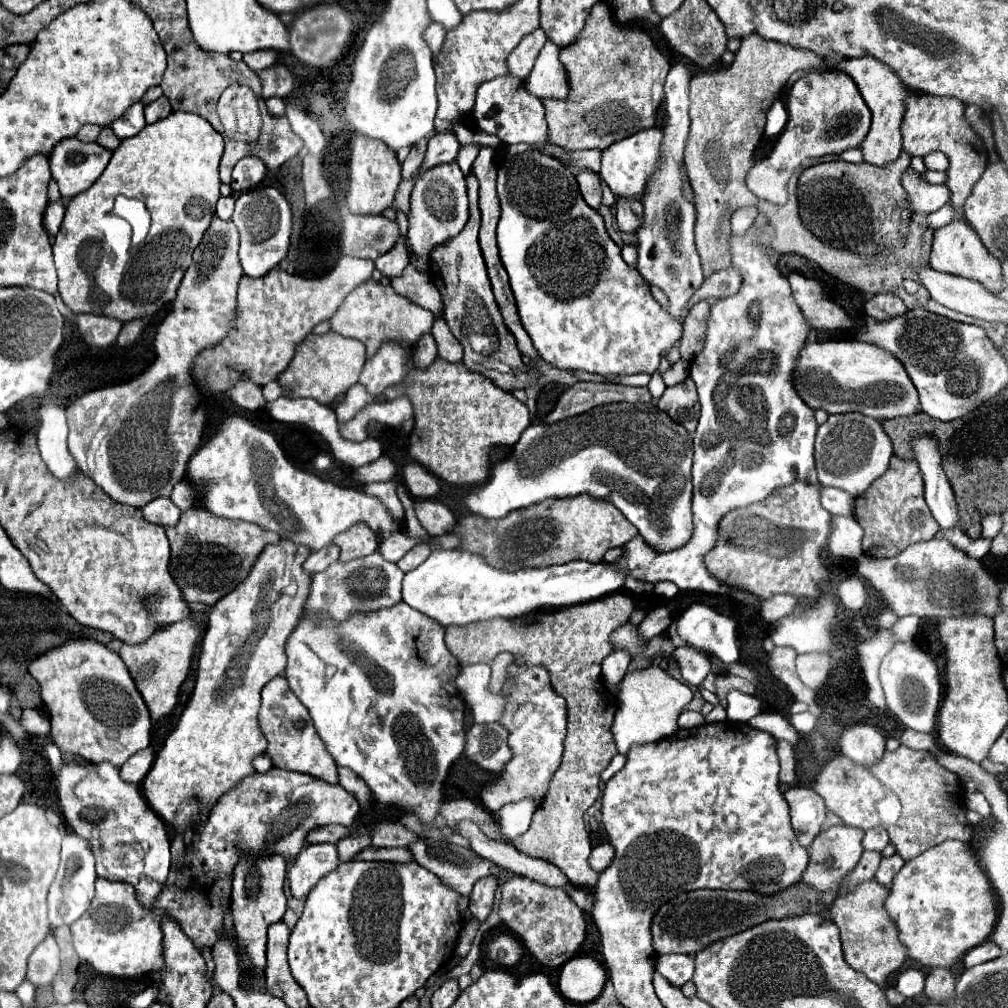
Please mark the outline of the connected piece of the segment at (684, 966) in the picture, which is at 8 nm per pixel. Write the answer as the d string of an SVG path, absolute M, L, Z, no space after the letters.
M667 954L667 956L659 956L655 962L657 972L661 972L673 986L681 988L685 982L691 980L695 964L693 964L693 956L689 954Z

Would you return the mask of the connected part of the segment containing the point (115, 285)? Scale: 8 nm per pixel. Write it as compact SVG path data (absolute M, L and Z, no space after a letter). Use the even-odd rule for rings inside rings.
M181 111L172 112L167 118L145 126L137 136L127 138L119 144L103 176L87 192L81 192L69 202L61 230L55 236L53 258L59 274L59 294L73 314L85 312L85 314L111 316L111 318L119 318L121 322L129 322L133 318L153 316L175 298L181 278L191 264L191 254L199 246L215 214L215 204L221 196L219 177L221 156L223 156L223 136L203 116ZM119 194L145 202L151 214L151 230L141 248L129 250L129 260L125 266L117 262L111 266L109 260L99 260L97 234L99 232L105 234L105 226L103 226L105 214L113 210L115 196Z

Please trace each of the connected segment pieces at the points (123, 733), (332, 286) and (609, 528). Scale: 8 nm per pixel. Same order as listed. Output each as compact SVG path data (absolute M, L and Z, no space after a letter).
M69 640L67 644L49 650L47 654L39 656L29 664L29 674L41 686L41 698L49 710L51 718L51 736L61 752L69 752L75 756L85 758L87 762L111 762L113 766L121 766L127 762L135 752L143 750L151 742L151 716L147 712L147 704L135 682L123 666L123 660L117 652L109 650L107 646L95 640Z
M343 256L337 266L321 278L303 278L287 274L281 268L273 268L267 276L249 278L243 276L237 290L237 312L231 332L217 344L199 352L191 364L191 378L195 386L205 394L225 394L239 380L251 380L257 386L269 384L289 366L295 356L295 348L305 336L323 320L329 320L339 308L343 298L371 278L375 264L363 258Z
M575 496L571 500L545 500L543 504L521 508L509 512L503 520L483 520L479 516L463 516L457 520L453 534L457 534L461 540L459 550L475 552L483 556L491 566L515 572L519 568L547 568L551 564L567 564L571 560L601 562L603 554L609 548L625 546L633 536L637 536L637 528L611 502L597 502Z

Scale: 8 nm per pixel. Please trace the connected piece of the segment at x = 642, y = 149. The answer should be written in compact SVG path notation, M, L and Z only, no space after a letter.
M653 126L653 128L641 130L629 138L625 138L625 140L619 140L619 142L611 144L607 150L603 150L601 176L609 184L613 194L637 198L637 200L643 196L643 188L645 188L653 168L655 168L655 158L659 158L661 138L663 138L663 132L657 126Z

